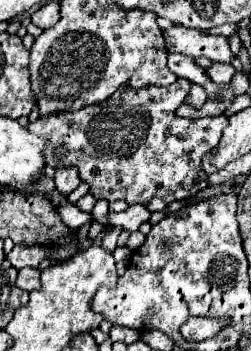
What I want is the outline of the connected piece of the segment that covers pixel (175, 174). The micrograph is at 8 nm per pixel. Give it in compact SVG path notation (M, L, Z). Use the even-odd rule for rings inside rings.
M178 79L168 87L142 87L142 89L126 89L124 93L114 93L110 99L90 105L78 111L64 111L40 117L38 121L30 123L28 129L38 133L42 139L48 141L46 165L48 167L78 167L80 179L90 185L90 193L96 199L124 199L128 205L144 205L150 211L164 211L168 203L182 201L200 189L204 189L206 173L202 169L202 157L218 145L224 127L228 125L228 117L204 117L199 119L185 119L176 117L174 109L179 107L188 96L190 81Z

